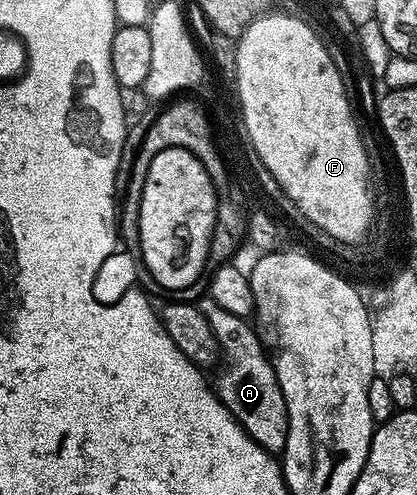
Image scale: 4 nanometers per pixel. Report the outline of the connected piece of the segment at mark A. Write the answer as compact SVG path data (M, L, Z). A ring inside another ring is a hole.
M210 297L201 298L198 306L212 330L212 336L216 338L219 358L224 358L216 375L216 383L214 379L214 390L221 405L259 447L273 453L283 452L288 436L286 397L278 385L272 360L260 342L255 326L247 318L226 313L226 309Z

